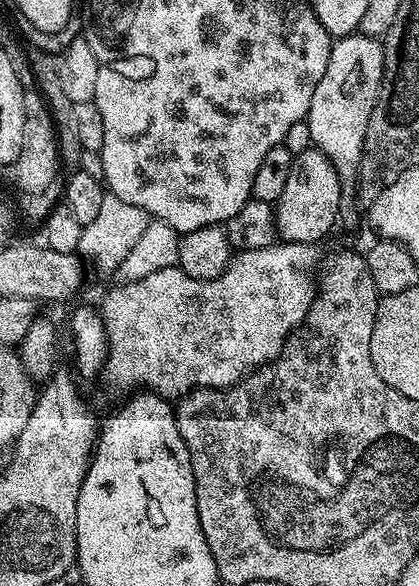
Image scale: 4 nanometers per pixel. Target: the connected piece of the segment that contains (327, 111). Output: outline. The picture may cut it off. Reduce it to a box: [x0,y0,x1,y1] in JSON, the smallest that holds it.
[309,31,385,186]

